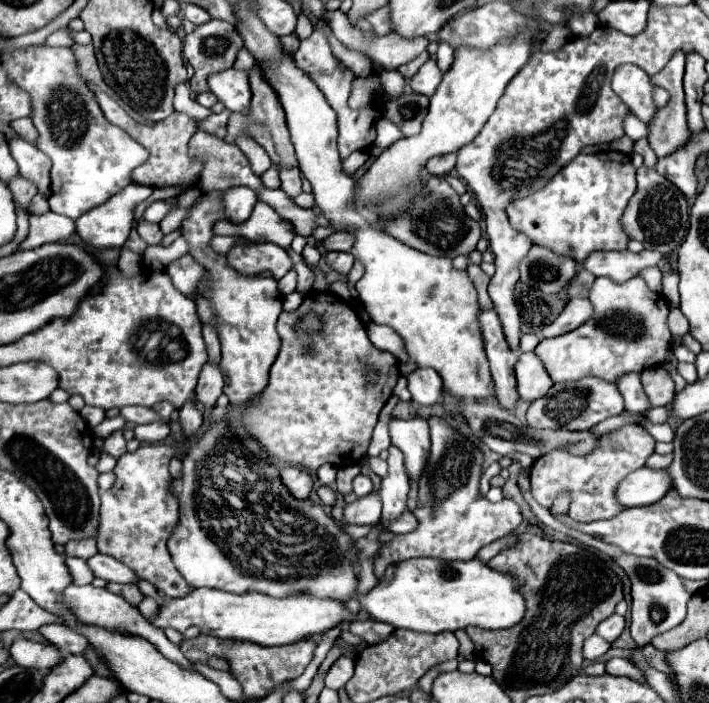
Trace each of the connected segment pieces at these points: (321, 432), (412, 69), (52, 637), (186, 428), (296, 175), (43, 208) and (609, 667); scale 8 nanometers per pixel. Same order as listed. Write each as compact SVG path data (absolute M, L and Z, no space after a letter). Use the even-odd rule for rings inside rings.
M310 292L296 312L282 312L278 318L278 334L282 346L276 362L270 368L270 382L266 390L252 398L242 412L246 434L252 436L270 456L294 466L304 466L308 470L318 470L322 464L332 464L336 468L358 464L368 452L378 414L386 400L392 396L392 390L400 376L398 360L390 352L378 350L368 340L358 312L342 298L336 298L328 292ZM310 312L314 312L324 322L324 326L320 328L320 332L298 332L296 322ZM296 344L314 344L314 352L302 354L296 350ZM368 372L376 374L372 382L366 378Z
M422 52L422 54L420 54L420 56L416 56L412 62L408 62L408 64L404 64L404 66L400 66L400 68L398 68L398 72L400 72L406 80L410 80L410 78L416 74L416 70L418 70L418 68L428 60L428 58L430 58L430 54L428 54L428 52Z
M44 624L38 632L62 654L82 654L88 648L88 640L64 624Z
M186 402L184 408L180 410L180 424L182 424L182 432L184 436L194 436L200 426L202 426L202 414L194 408L194 402Z
M280 168L280 180L282 180L282 190L290 196L296 198L302 194L302 182L300 182L300 170L298 168Z
M36 194L30 204L30 214L46 214L48 212L48 200L42 194Z
M612 658L606 662L606 672L612 674L612 676L628 676L628 678L634 678L638 680L640 684L646 684L646 678L644 678L644 672L634 666L630 660L624 660L624 658Z

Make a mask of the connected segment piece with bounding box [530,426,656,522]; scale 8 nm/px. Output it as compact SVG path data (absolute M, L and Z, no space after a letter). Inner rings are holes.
M624 426L620 430L610 432L600 440L600 446L586 458L572 456L564 450L552 450L550 454L538 458L532 466L532 494L534 498L550 508L552 500L556 498L558 492L568 490L572 494L572 504L570 504L570 518L578 522L592 522L592 520L606 520L614 518L622 510L626 510L624 504L618 502L616 490L618 484L636 468L642 468L648 460L650 454L654 454L656 440L640 426ZM612 442L618 442L622 448L614 450Z

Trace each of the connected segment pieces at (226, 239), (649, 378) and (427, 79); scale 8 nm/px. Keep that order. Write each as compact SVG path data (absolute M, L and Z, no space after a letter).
M216 236L212 242L214 242L212 248L214 248L216 252L224 252L224 254L226 254L232 246L238 246L238 244L240 244L240 240L236 240L234 236Z
M661 366L647 368L640 374L642 386L652 402L652 406L668 406L676 394L674 380Z
M428 60L428 62L418 70L418 74L410 80L412 88L414 88L418 94L424 94L424 96L432 96L440 82L442 82L442 72L440 72L440 68L438 68L438 64L436 64L434 60Z

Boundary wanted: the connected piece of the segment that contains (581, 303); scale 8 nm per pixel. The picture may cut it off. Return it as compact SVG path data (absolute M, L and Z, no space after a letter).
M572 298L564 306L560 316L552 324L542 328L542 338L554 338L554 336L566 334L570 330L576 330L590 316L592 316L592 304L588 300L582 300L582 298Z

